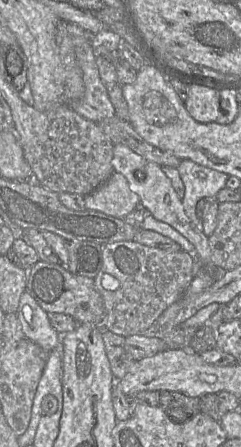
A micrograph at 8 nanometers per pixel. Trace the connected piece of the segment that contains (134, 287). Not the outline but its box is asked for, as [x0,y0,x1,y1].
[94,241,194,337]

